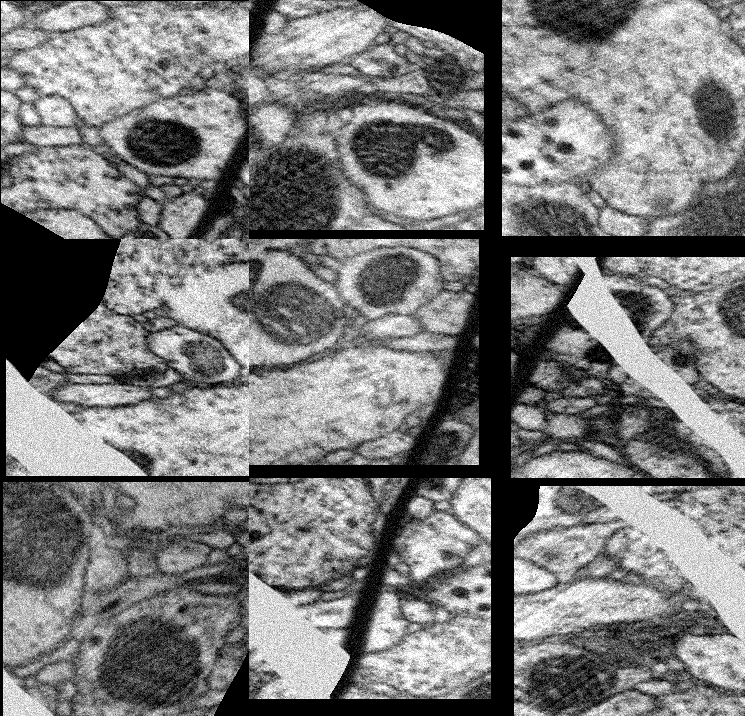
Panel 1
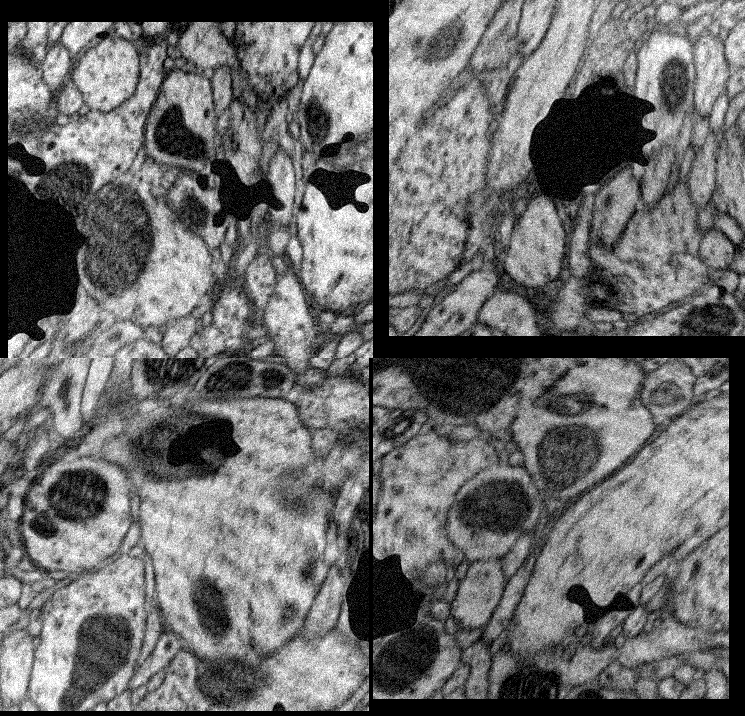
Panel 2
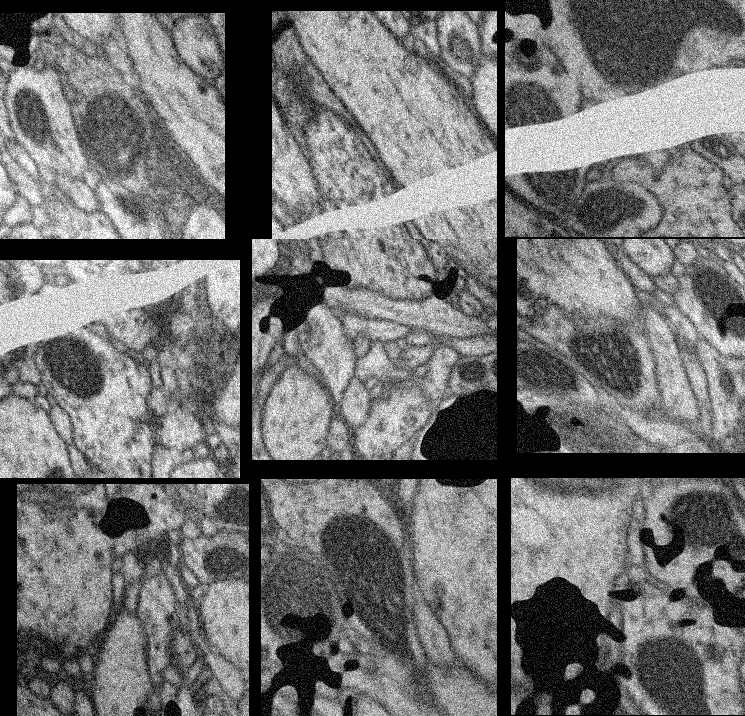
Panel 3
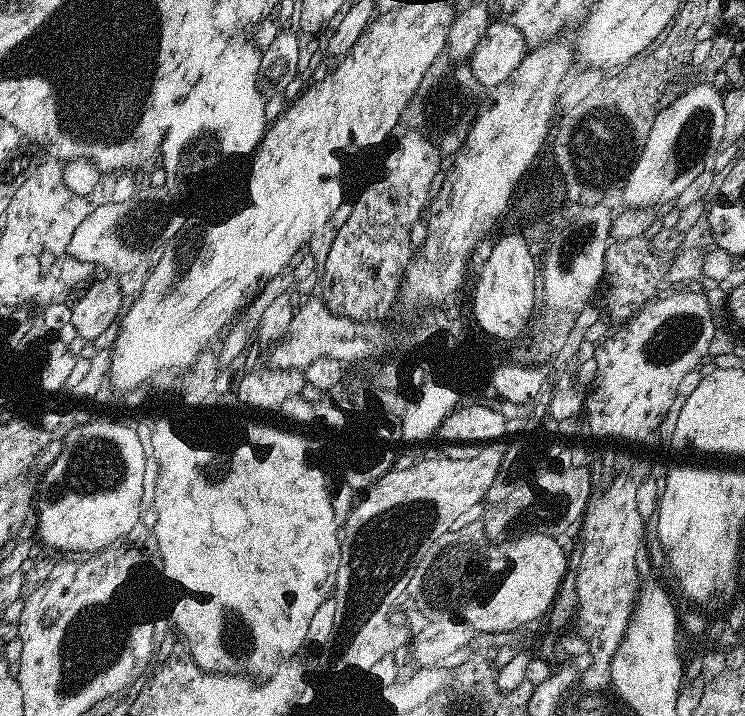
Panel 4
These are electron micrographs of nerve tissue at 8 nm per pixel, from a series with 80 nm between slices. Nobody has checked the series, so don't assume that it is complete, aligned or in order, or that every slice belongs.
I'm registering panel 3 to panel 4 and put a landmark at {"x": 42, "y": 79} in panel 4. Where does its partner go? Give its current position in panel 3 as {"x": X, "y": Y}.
{"x": 694, "y": 31}

